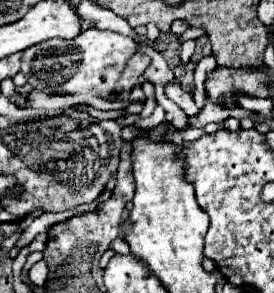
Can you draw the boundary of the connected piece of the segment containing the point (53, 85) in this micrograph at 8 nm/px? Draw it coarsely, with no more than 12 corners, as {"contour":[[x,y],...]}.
{"contour":[[88,28],[22,50],[32,88],[78,104],[114,88],[136,42]]}

